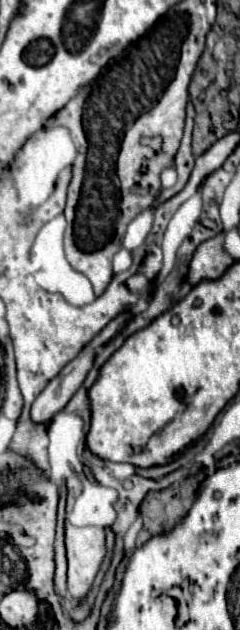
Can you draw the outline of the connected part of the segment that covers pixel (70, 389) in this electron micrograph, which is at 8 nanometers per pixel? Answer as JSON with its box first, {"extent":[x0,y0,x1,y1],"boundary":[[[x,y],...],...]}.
{"extent":[32,312,128,422],"boundary":[[[128,312],[118,314],[110,324],[84,348],[78,352],[78,356],[62,368],[62,372],[48,382],[48,386],[40,392],[40,396],[32,404],[32,420],[34,422],[50,422],[52,416],[56,416],[72,398],[72,394],[82,386],[88,370],[92,368],[96,348],[106,344],[122,326],[122,322],[128,318]]]}

